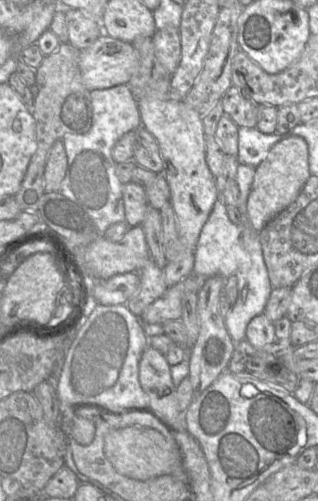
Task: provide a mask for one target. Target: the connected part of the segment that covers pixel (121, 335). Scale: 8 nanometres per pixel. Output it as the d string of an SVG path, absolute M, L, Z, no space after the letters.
M93 303L88 317L78 329L56 379L51 379L60 401L60 417L64 409L77 407L79 403L93 403L111 413L129 412L129 409L149 406L149 397L139 381L139 362L148 337L165 334L161 324L143 324L126 305L102 305Z

